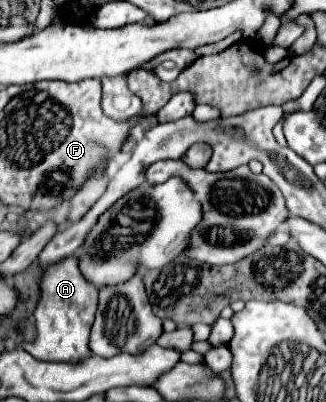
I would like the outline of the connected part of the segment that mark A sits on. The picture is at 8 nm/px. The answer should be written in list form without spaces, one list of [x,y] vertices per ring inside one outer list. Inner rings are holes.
[[[77,257],[61,259],[43,271],[39,281],[41,297],[35,307],[35,341],[23,343],[23,349],[45,361],[75,361],[89,357],[89,331],[97,309],[97,287],[87,281],[79,269]]]

